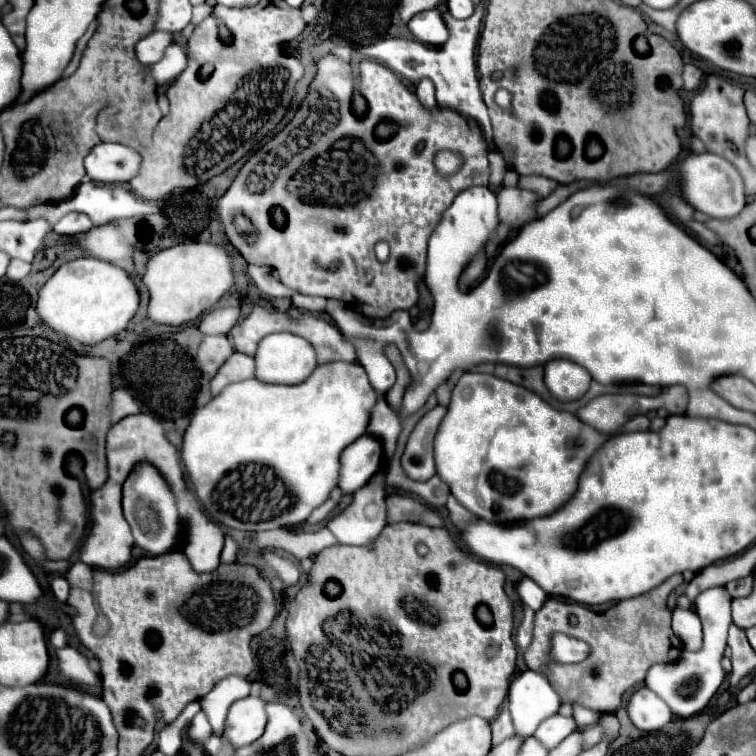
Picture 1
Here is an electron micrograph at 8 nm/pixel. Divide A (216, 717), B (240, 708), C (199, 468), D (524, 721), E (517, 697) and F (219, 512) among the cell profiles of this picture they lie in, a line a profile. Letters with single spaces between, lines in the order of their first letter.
A
B
C F
D E

